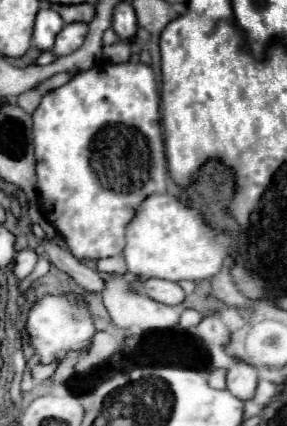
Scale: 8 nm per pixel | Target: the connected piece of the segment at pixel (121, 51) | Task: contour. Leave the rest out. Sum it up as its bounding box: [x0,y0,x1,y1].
[104,41,132,63]

